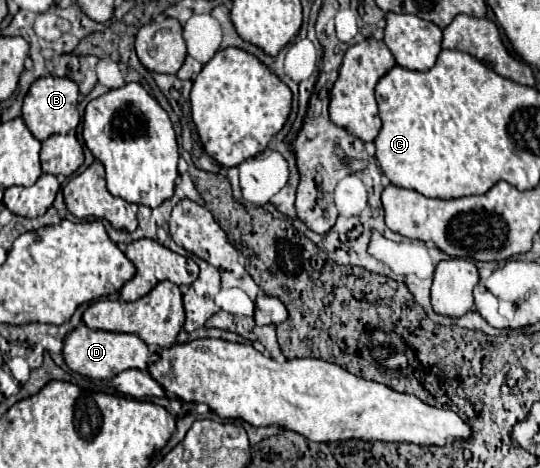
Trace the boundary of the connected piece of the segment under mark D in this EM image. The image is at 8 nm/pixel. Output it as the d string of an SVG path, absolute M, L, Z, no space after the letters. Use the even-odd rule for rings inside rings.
M80 325L66 335L62 355L72 371L94 379L112 379L124 369L146 369L148 363L158 359L158 355L152 353L152 349L138 335L94 331L86 325Z

